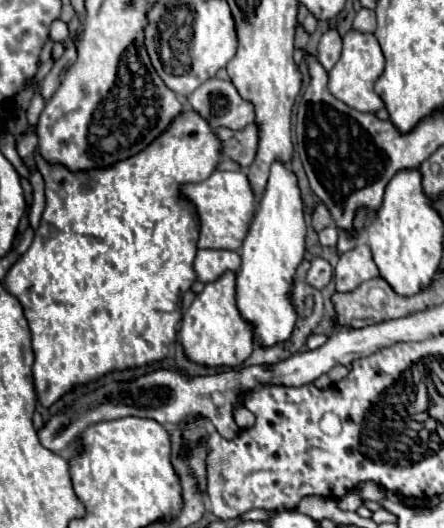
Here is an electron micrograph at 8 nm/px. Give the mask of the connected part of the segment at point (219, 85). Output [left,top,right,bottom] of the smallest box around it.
[187,77,253,131]

